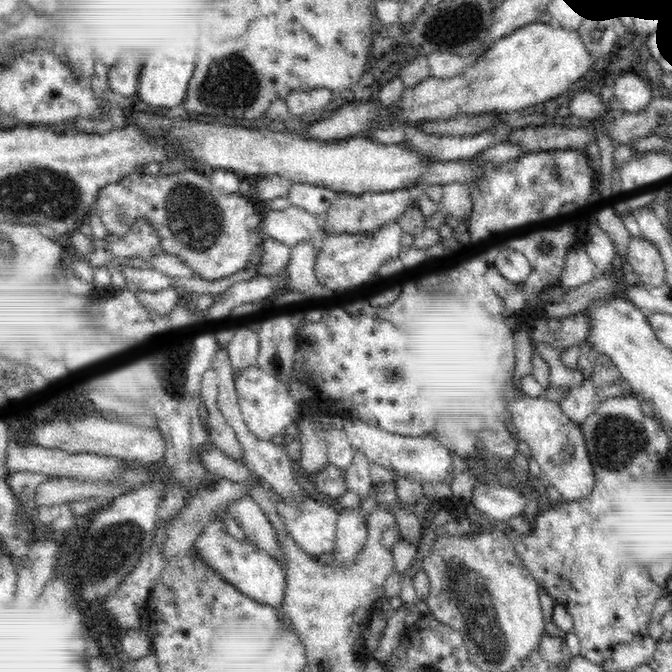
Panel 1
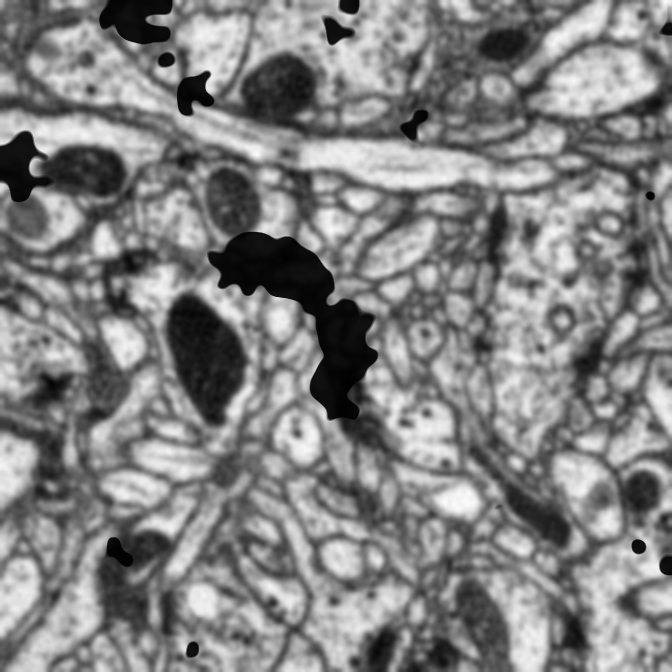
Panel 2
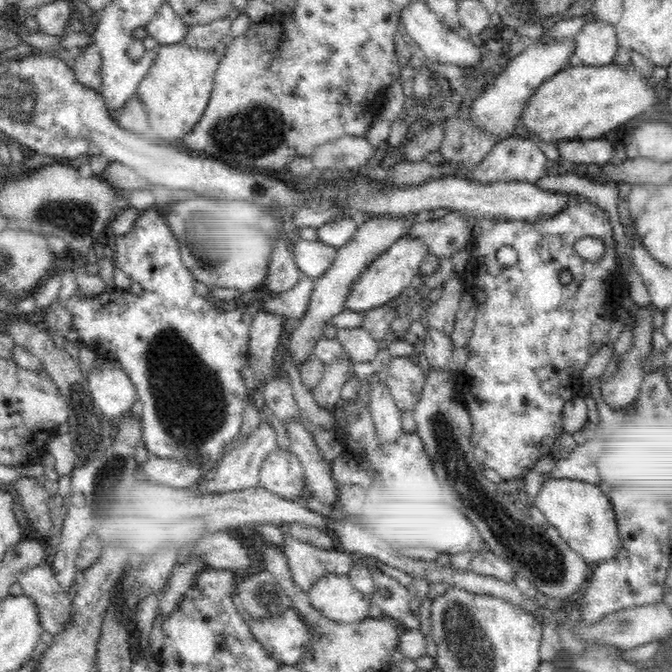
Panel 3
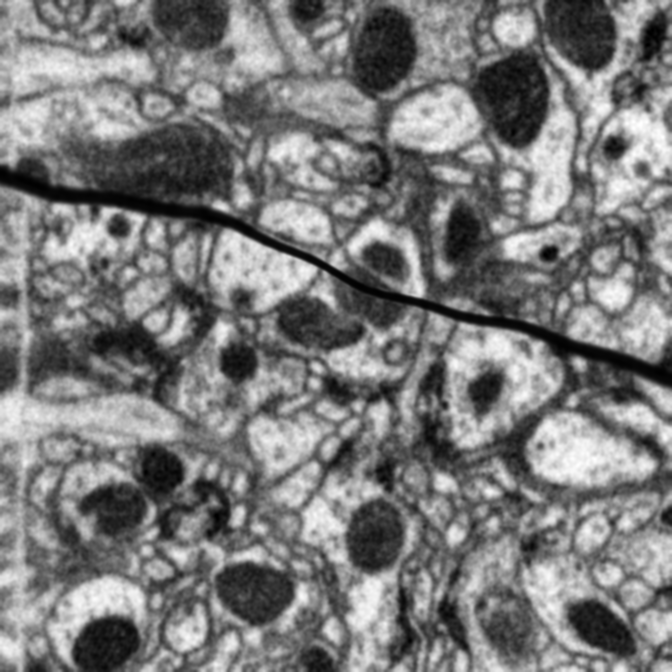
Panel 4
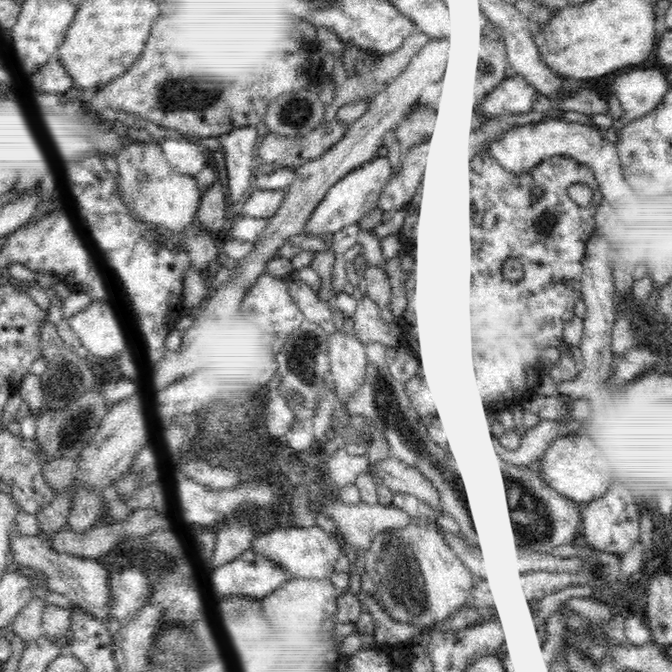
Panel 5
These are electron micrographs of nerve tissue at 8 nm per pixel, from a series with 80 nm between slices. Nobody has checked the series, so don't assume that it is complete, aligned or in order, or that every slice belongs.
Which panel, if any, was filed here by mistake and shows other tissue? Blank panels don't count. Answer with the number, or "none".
4

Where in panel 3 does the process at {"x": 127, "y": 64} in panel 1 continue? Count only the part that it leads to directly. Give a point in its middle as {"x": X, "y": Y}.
{"x": 132, "y": 118}

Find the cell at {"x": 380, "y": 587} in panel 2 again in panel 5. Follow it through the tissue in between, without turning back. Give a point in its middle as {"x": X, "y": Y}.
{"x": 296, "y": 610}

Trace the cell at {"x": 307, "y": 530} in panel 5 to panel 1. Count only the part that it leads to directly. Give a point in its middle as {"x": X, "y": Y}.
{"x": 313, "y": 528}

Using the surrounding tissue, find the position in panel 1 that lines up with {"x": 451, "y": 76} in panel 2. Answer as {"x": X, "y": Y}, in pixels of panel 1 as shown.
{"x": 398, "y": 67}

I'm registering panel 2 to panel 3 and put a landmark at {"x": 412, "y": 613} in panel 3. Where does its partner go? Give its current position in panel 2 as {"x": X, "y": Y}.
{"x": 423, "y": 580}

